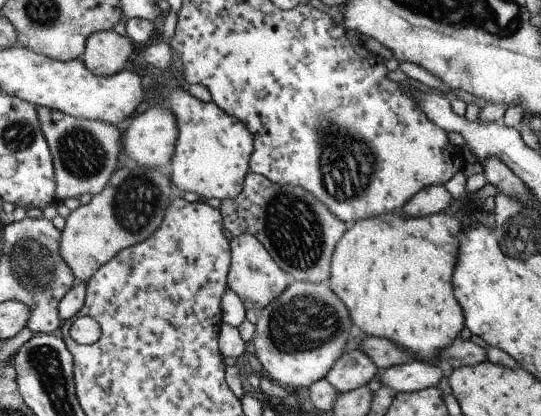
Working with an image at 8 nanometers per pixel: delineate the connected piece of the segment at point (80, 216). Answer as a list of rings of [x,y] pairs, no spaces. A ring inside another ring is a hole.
[[[139,165],[122,166],[111,175],[108,185],[102,192],[94,195],[91,202],[72,211],[66,219],[66,227],[61,231],[59,254],[71,269],[76,283],[87,284],[98,269],[112,261],[123,249],[128,249],[152,236],[161,226],[165,211],[173,200],[170,184],[167,170],[139,167]]]

